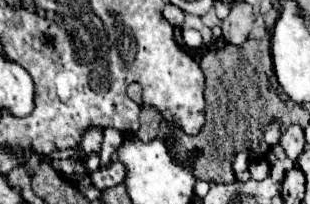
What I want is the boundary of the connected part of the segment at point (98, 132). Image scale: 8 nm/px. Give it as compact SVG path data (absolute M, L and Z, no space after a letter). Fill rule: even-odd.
M91 127L91 129L87 129L87 131L83 133L79 147L81 147L81 151L85 153L85 157L87 157L91 151L101 151L101 139L103 139L103 129L99 129L99 127Z

